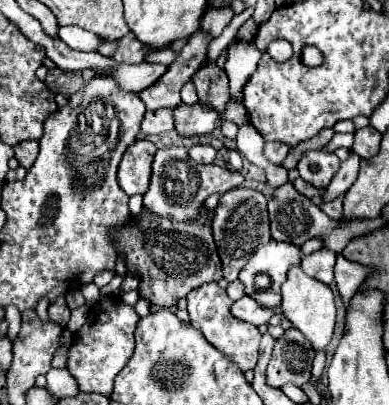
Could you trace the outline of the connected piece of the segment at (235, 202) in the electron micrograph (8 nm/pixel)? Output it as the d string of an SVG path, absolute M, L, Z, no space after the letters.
M233 188L225 192L219 200L213 218L213 238L217 244L219 258L223 262L223 276L233 282L237 280L241 268L247 264L249 256L261 246L271 240L269 230L269 214L267 214L267 198L257 190L247 188Z

